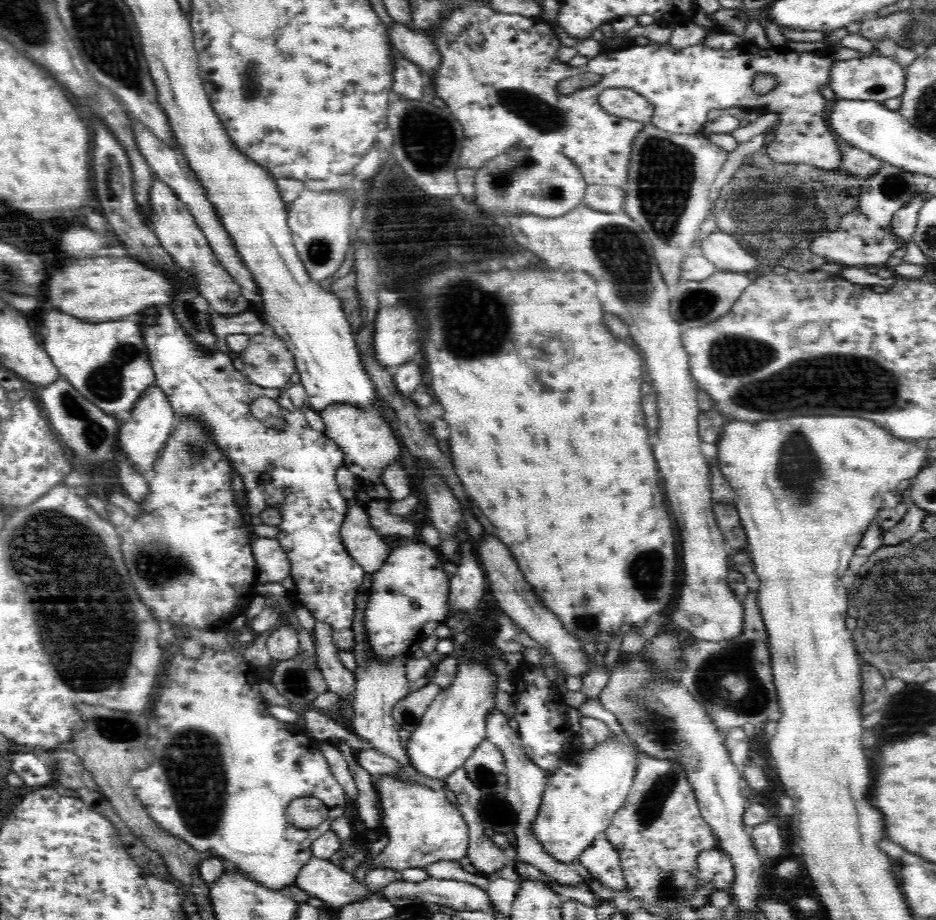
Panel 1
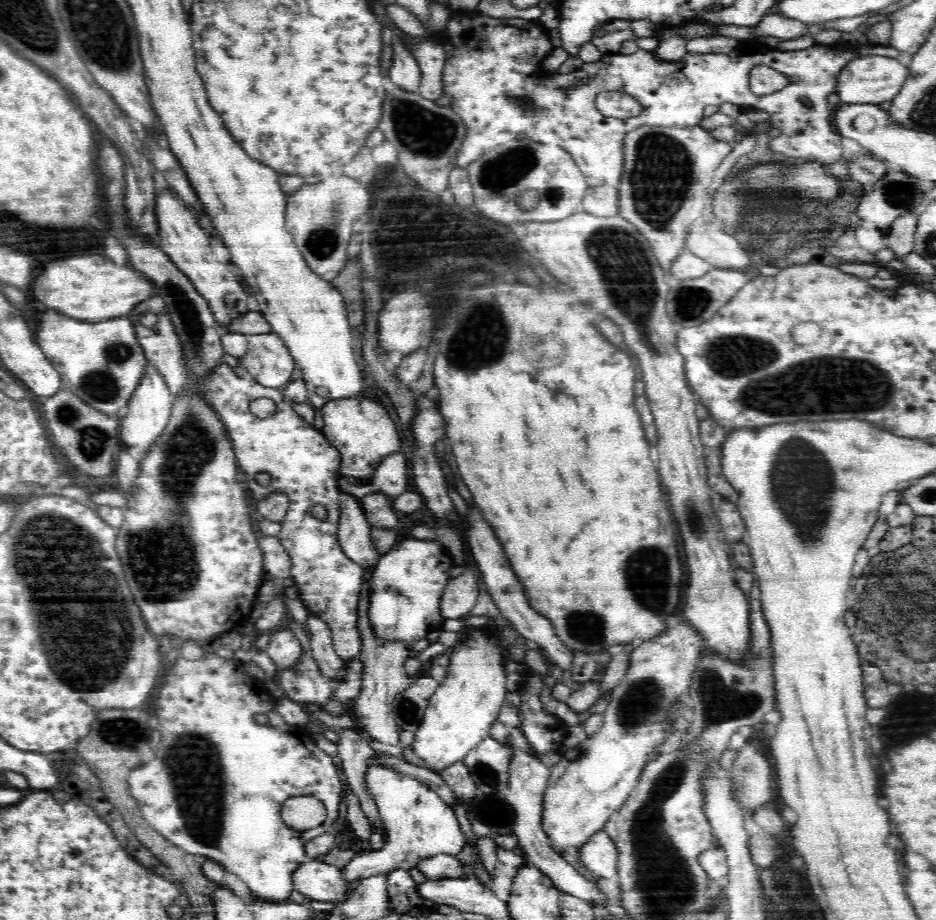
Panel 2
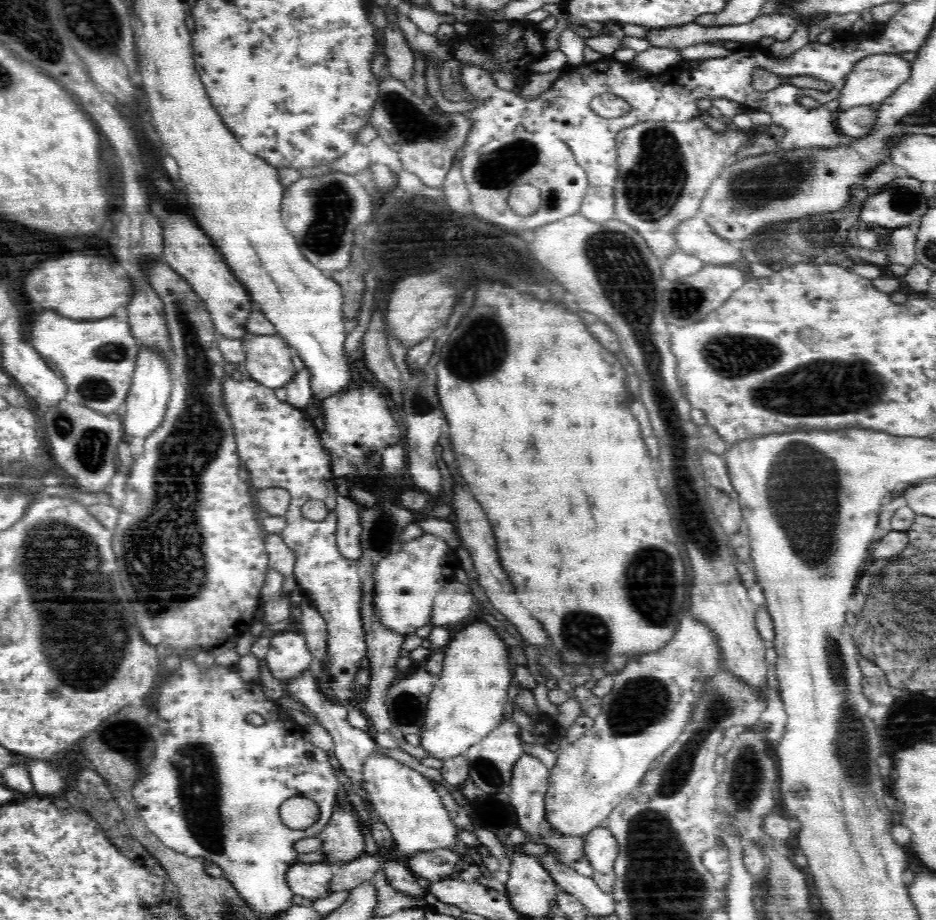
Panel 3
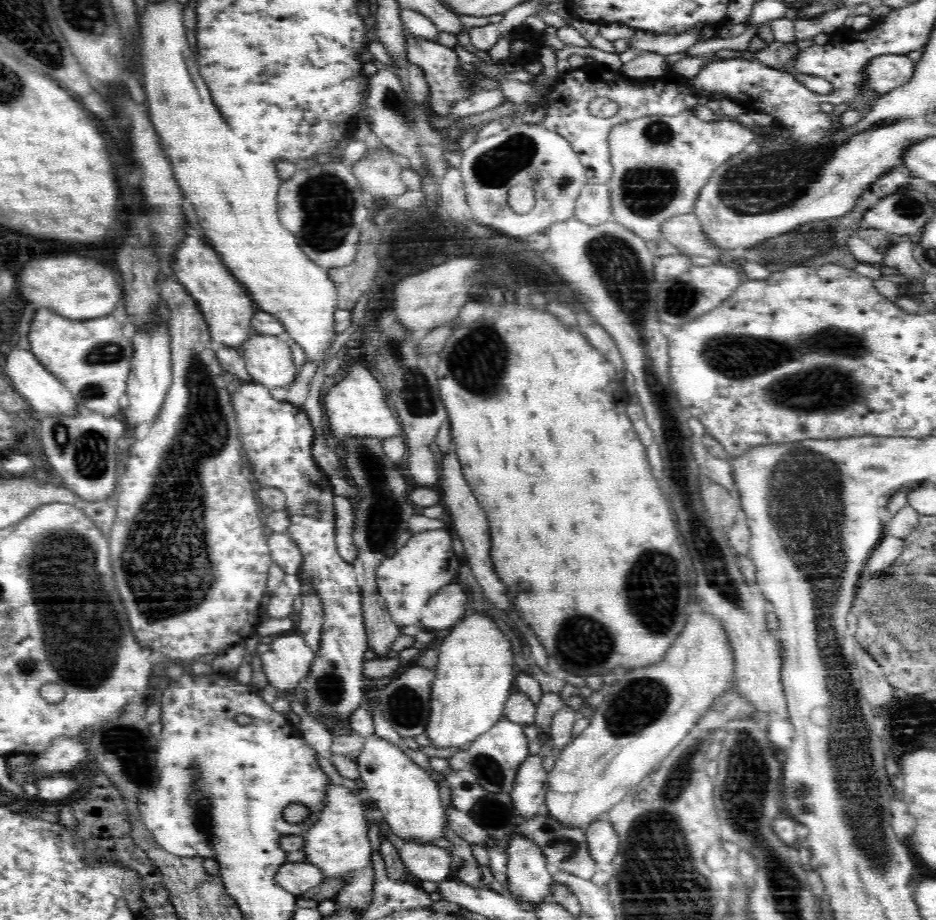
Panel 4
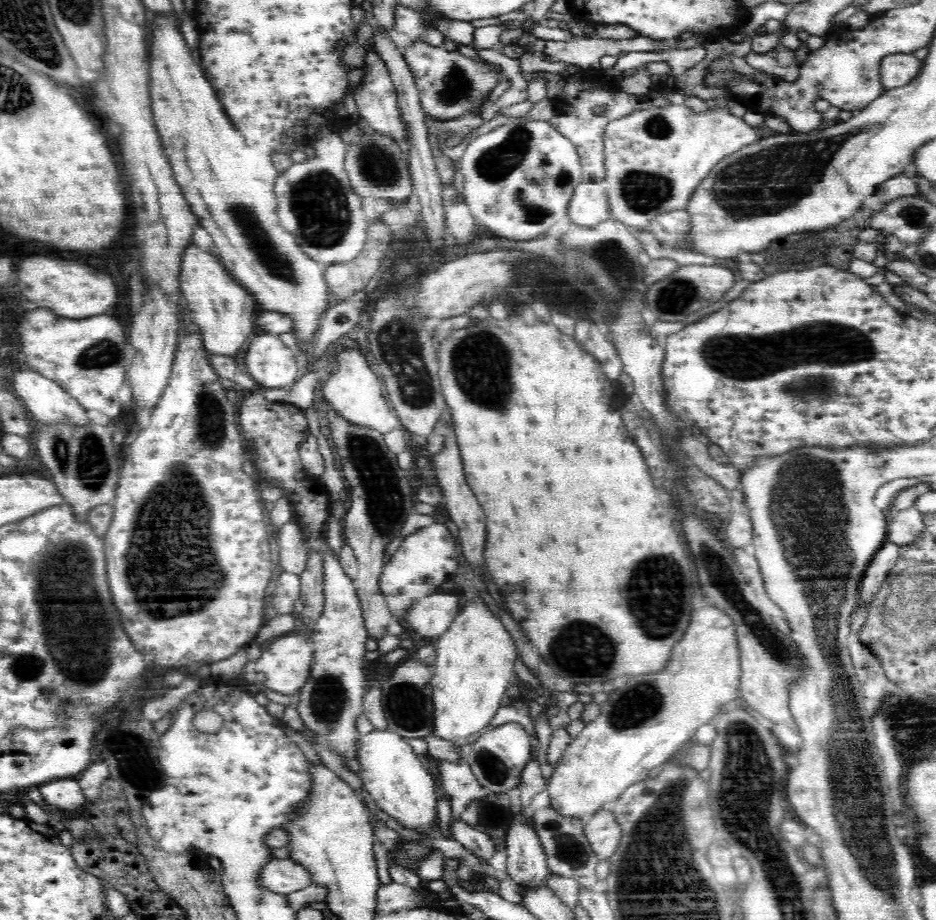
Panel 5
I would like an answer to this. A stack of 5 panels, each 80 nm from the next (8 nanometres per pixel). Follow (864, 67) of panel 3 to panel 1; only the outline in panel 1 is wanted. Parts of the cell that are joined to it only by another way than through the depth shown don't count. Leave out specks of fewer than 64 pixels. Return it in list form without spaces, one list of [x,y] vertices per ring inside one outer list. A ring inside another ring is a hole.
[[[881,54],[838,61],[831,69],[827,86],[835,92],[838,99],[884,103],[889,98],[900,97],[905,90],[907,70]]]

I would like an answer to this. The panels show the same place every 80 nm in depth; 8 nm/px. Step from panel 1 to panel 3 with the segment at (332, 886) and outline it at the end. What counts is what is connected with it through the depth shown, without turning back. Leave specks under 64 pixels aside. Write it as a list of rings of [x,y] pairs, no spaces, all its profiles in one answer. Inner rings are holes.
[[[294,863],[286,870],[286,882],[294,895],[312,901],[328,897],[333,892],[330,884],[334,876],[333,867],[326,863]]]

